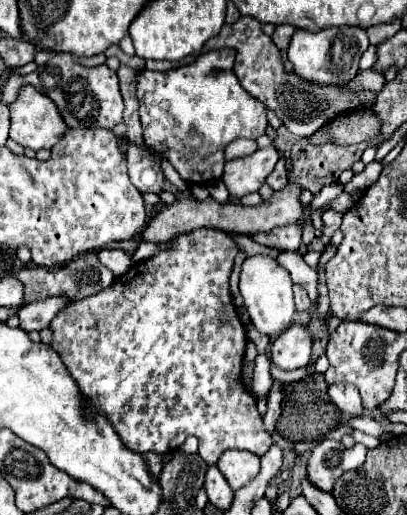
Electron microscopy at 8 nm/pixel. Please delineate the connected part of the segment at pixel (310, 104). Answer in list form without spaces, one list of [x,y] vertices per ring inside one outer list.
[[[240,17],[234,25],[224,25],[222,31],[204,45],[202,53],[218,49],[236,49],[236,75],[242,87],[252,97],[258,97],[266,107],[270,107],[284,121],[290,133],[298,137],[310,137],[314,131],[318,131],[318,127],[322,127],[326,121],[340,113],[362,105],[374,105],[376,93],[360,91],[358,95],[348,95],[344,93],[344,89],[322,89],[318,85],[302,81],[294,73],[286,73],[280,61],[278,47],[268,35],[262,33],[262,25],[254,17]]]

